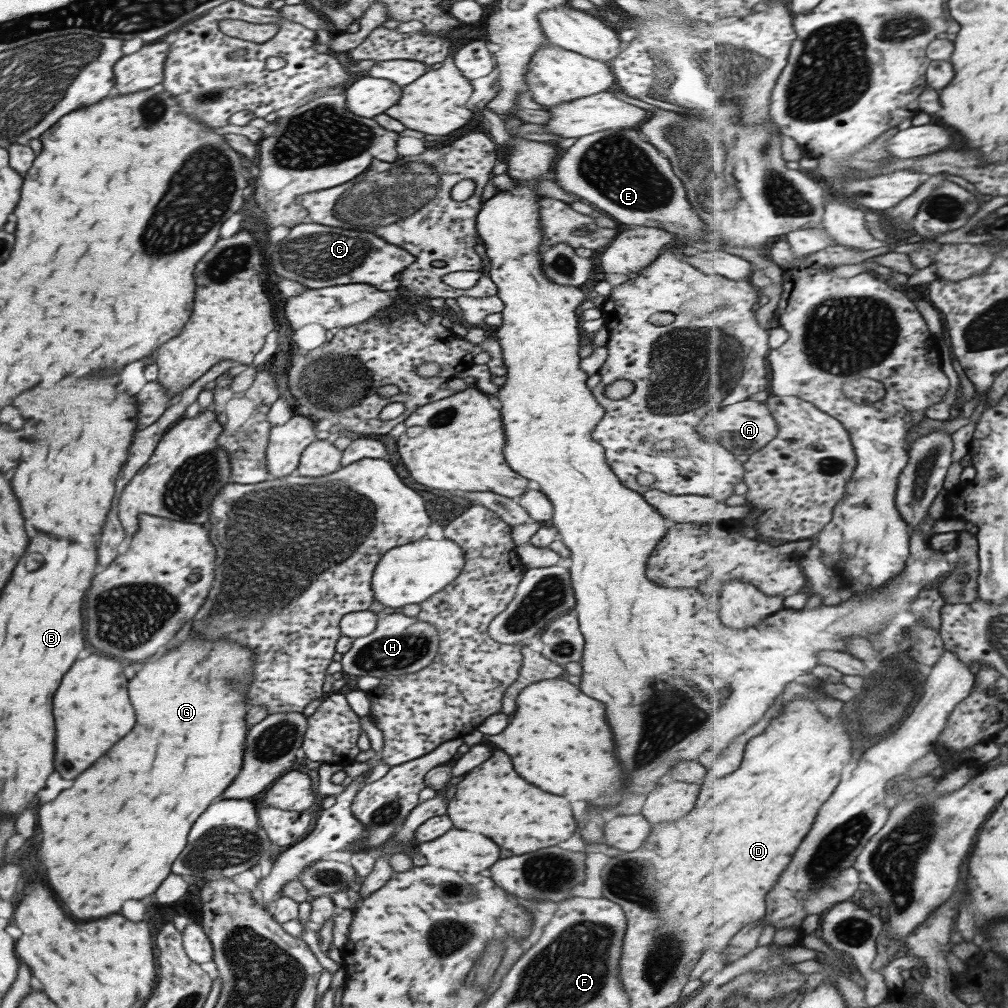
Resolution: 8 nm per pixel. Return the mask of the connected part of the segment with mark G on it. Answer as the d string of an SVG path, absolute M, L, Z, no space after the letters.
M187 638L174 646L171 652L165 652L159 660L151 662L151 664L143 664L143 668L139 670L139 674L135 674L129 684L127 684L127 694L129 694L129 702L135 710L135 728L123 738L119 740L105 756L101 756L95 764L91 764L85 772L81 772L73 786L67 788L65 792L61 792L55 800L41 804L41 808L37 810L37 822L39 822L39 830L41 830L41 840L37 844L37 852L35 852L35 860L39 864L39 868L43 868L43 876L47 886L51 888L51 892L57 896L57 900L65 906L67 914L75 920L89 920L89 918L99 918L99 916L107 916L107 914L115 914L119 910L119 906L123 904L123 900L141 900L149 894L155 892L155 886L159 886L165 876L169 874L171 862L177 858L177 854L185 848L185 838L187 832L193 824L193 820L211 804L213 798L217 798L233 780L233 776L239 772L241 768L241 754L243 754L243 738L245 738L245 713L247 713L248 705L243 700L243 693L251 681L251 667L253 667L253 652L249 648L243 648L237 642L227 642L227 640L205 640L197 638L193 640Z

